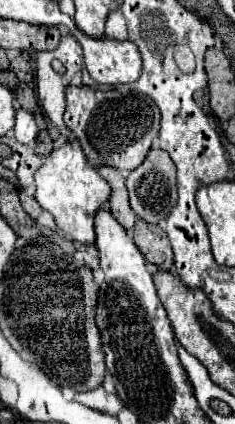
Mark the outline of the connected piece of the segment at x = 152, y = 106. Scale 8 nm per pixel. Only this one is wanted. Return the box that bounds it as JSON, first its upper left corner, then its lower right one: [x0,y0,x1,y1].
[64,87,160,173]

